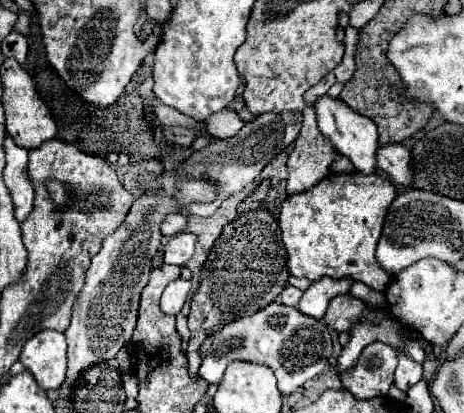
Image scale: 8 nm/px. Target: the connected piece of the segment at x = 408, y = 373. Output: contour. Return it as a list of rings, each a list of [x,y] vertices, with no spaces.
[[[398,354],[398,368],[394,374],[394,386],[402,392],[408,392],[410,386],[414,386],[422,378],[422,366],[406,358],[404,354]]]

